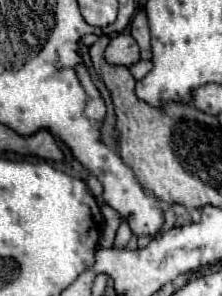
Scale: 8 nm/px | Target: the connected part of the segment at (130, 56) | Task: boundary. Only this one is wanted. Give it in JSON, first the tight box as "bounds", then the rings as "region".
{"bounds":[105,35,139,67],"region":[[[117,35],[111,39],[109,47],[105,49],[105,59],[111,65],[123,65],[123,67],[131,67],[139,61],[139,47],[135,43],[135,39],[131,35]]]}

